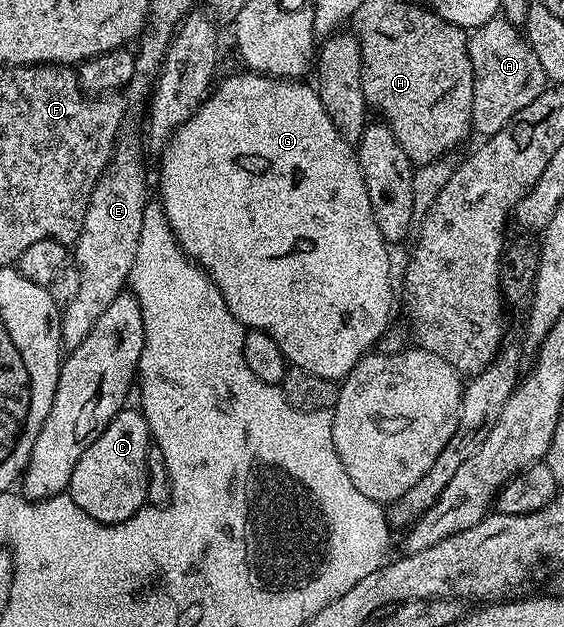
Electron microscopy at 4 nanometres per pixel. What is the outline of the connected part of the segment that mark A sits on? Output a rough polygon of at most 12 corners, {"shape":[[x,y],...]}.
{"shape":[[504,17],[469,35],[472,130],[517,118],[547,80]]}

